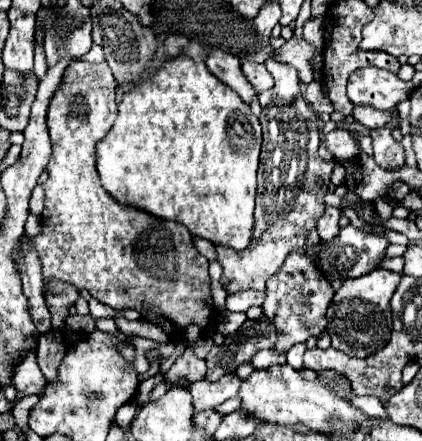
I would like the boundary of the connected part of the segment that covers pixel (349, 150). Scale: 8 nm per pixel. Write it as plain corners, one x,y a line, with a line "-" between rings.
336,128
336,130
332,130
330,134
324,136
324,142
326,142
326,148
334,154
334,160
338,160
338,162
348,160
352,156
358,156
358,146
352,140
348,130

